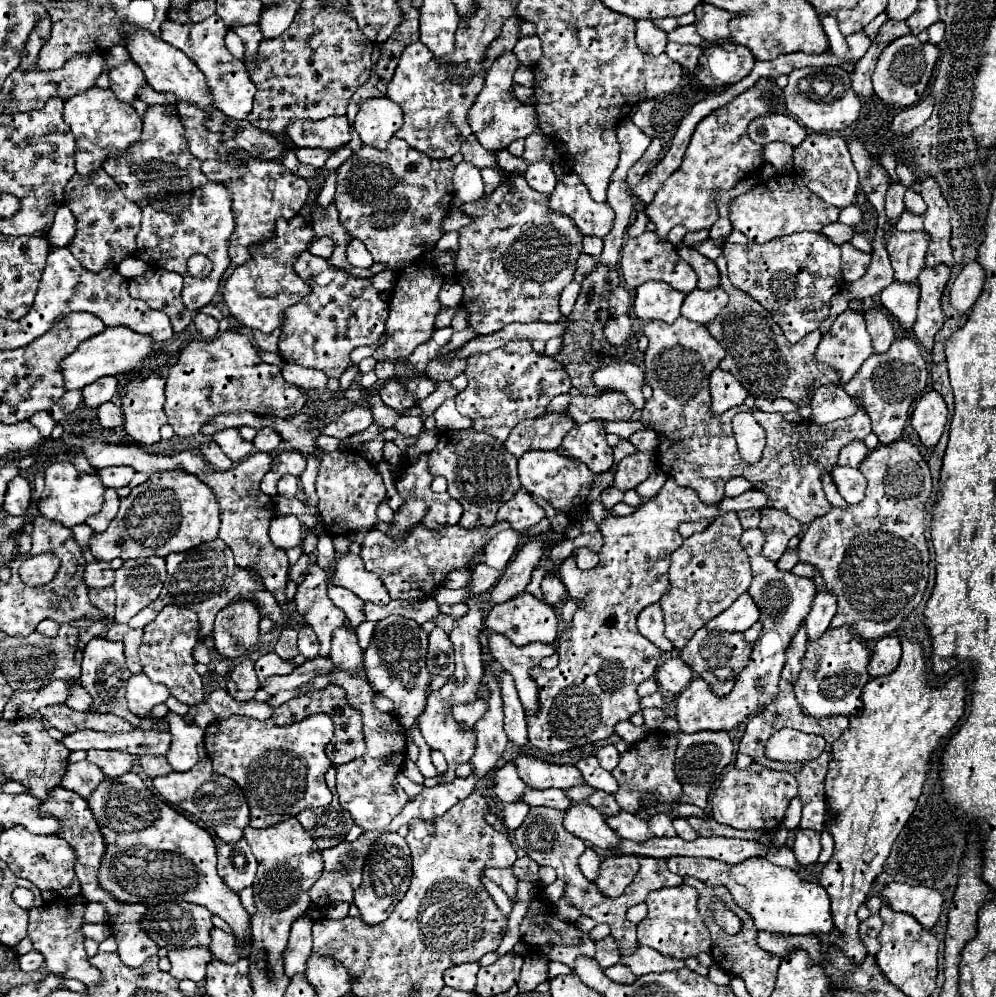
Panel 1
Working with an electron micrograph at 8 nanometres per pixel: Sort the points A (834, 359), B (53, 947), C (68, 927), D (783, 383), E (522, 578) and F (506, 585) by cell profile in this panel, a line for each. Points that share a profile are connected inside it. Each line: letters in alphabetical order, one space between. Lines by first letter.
A
B C
D
E F

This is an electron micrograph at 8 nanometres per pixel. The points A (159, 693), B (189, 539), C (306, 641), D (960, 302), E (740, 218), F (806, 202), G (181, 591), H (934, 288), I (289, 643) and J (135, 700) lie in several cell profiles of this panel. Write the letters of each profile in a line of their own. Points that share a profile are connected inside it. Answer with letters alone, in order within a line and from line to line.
A J
B
C
D
E F
G
H
I

